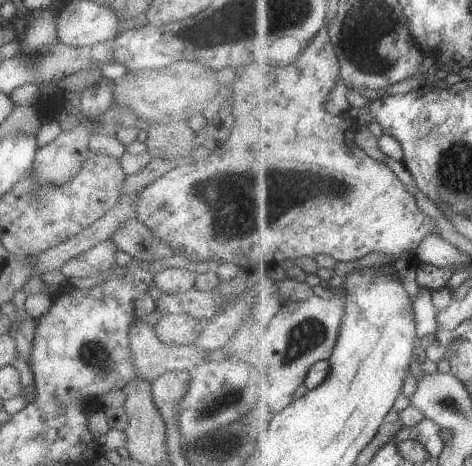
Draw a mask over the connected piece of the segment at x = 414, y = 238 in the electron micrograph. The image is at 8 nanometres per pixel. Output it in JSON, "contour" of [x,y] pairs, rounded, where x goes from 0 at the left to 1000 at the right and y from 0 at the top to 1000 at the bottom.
{"contour":[[[695,60],[682,62],[674,75],[669,75],[669,84],[665,84],[665,97],[657,97],[657,105],[627,131],[627,135],[619,135],[619,139],[610,139],[610,144],[576,144],[572,148],[572,139],[547,139],[547,135],[530,135],[530,139],[517,139],[517,144],[508,144],[508,148],[494,148],[492,152],[479,159],[479,170],[483,174],[492,174],[492,165],[500,161],[500,170],[496,170],[496,178],[492,178],[492,200],[487,200],[487,234],[492,234],[492,251],[496,251],[496,268],[492,268],[492,281],[487,281],[487,290],[479,294],[479,303],[466,311],[466,315],[458,315],[458,320],[447,326],[424,326],[422,335],[407,343],[394,343],[392,348],[381,350],[377,356],[369,358],[369,363],[360,363],[356,371],[335,380],[328,388],[322,388],[311,401],[305,401],[292,418],[288,418],[288,427],[284,427],[284,466],[288,474],[297,474],[301,483],[309,483],[314,487],[314,496],[322,500],[322,509],[326,513],[335,513],[339,521],[347,521],[347,526],[356,526],[356,530],[369,530],[369,545],[390,547],[405,560],[413,564],[424,564],[428,560],[439,560],[449,571],[464,569],[472,562],[487,560],[487,564],[500,564],[500,569],[508,569],[508,573],[538,573],[538,569],[547,569],[547,564],[597,564],[597,560],[623,560],[623,556],[640,556],[640,552],[669,552],[669,547],[678,547],[678,543],[686,547],[699,547],[708,558],[716,560],[763,560],[767,552],[775,552],[782,543],[801,543],[801,545],[818,545],[831,552],[831,560],[839,560],[845,552],[852,552],[856,543],[862,543],[862,552],[869,552],[869,543],[873,536],[881,534],[894,517],[898,517],[898,509],[911,502],[924,502],[939,517],[947,519],[932,506],[930,496],[924,491],[924,483],[919,481],[919,472],[909,470],[894,453],[890,453],[890,444],[886,444],[886,436],[881,436],[881,427],[877,425],[877,416],[873,418],[860,408],[860,401],[852,397],[845,388],[843,380],[839,380],[839,371],[818,354],[818,350],[809,350],[809,345],[797,345],[792,337],[784,337],[780,328],[773,328],[756,307],[756,285],[758,285],[758,264],[737,245],[737,240],[729,240],[720,247],[706,247],[701,242],[691,242],[686,238],[686,223],[695,215],[695,204],[699,204],[699,195],[712,187],[712,178],[716,178],[716,170],[725,170],[722,165],[722,142],[720,131],[714,118],[714,109],[708,101],[706,90],[706,71],[695,71]]]}

